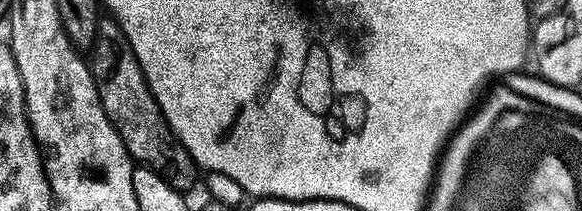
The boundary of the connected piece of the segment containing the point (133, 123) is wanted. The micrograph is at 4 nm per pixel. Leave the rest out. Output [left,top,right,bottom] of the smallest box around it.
[89,18,201,193]

